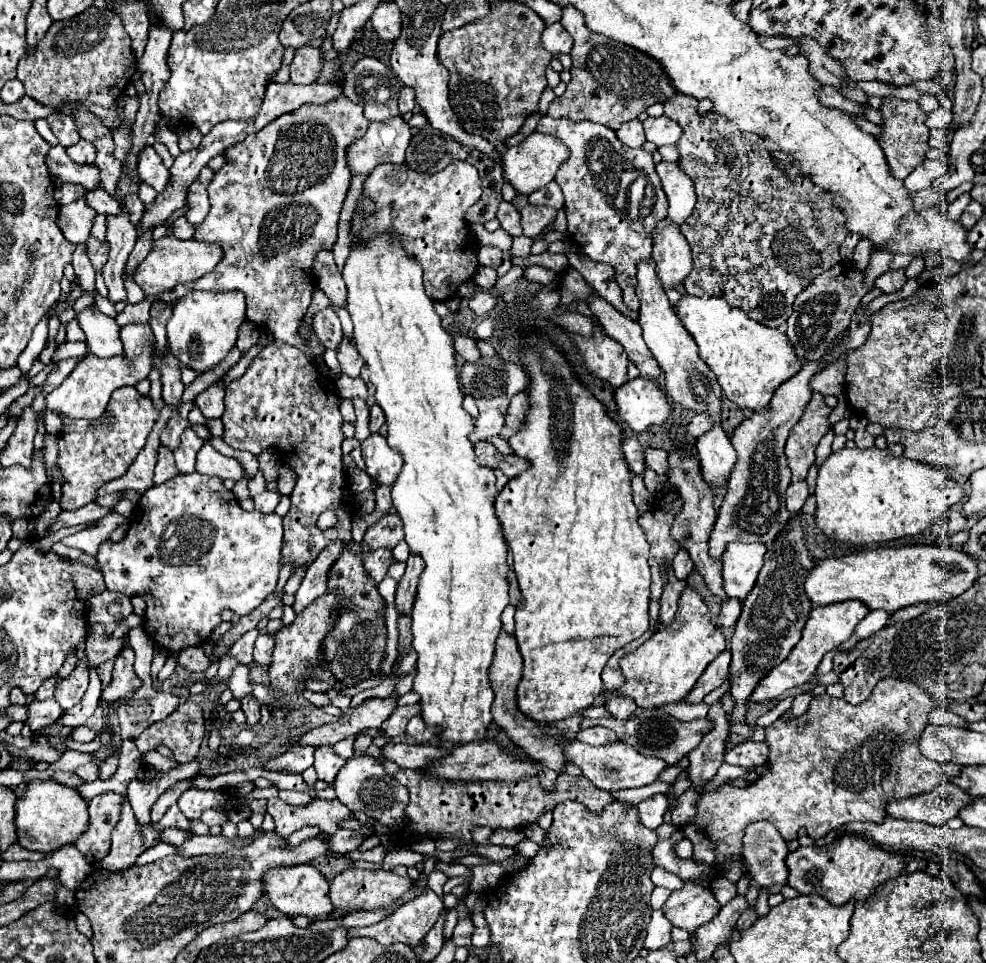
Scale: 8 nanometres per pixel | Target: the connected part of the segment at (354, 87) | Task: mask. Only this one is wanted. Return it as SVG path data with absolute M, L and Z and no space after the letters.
M362 57L346 75L344 75L344 95L352 103L360 103L364 107L364 115L368 121L384 123L392 117L400 117L398 113L398 97L400 97L402 83L396 79L390 67L386 67L376 57Z

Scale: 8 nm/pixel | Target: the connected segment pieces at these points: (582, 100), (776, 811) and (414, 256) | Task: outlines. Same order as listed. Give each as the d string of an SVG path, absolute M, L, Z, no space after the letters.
M566 5L560 21L574 39L574 47L570 51L572 79L564 95L550 103L550 117L570 117L574 121L588 119L616 131L624 121L636 119L650 105L666 103L678 93L658 61L630 45L612 41L600 33L592 33L584 23L584 13L580 13L576 7Z
M880 679L870 697L860 705L850 705L844 699L830 695L816 697L810 709L786 723L774 721L766 727L766 743L770 745L770 771L758 777L748 787L718 787L710 793L700 793L696 801L694 819L684 825L684 837L694 845L694 861L720 873L730 859L738 859L744 853L744 829L754 821L770 821L786 843L796 839L800 827L808 831L808 837L826 837L832 829L848 821L880 821L884 817L884 805L894 799L920 795L932 791L936 785L950 781L960 771L960 765L928 761L918 751L918 739L928 723L928 711L934 707L948 709L946 699L934 701L916 683L904 683L896 679Z
M454 161L446 169L428 175L410 169L406 163L384 163L364 181L358 201L366 197L376 205L376 213L354 209L348 235L350 247L364 247L380 235L398 237L406 255L424 269L426 295L432 301L450 301L458 287L478 269L478 239L464 217L482 197L476 167L468 161Z

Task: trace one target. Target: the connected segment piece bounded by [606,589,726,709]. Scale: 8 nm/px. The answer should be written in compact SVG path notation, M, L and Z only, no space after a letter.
M686 589L678 601L674 623L670 627L662 627L644 645L620 659L620 669L626 677L626 683L616 693L606 693L606 699L622 693L632 697L642 709L658 707L662 703L678 703L694 689L704 669L724 649L726 639L720 629L710 623L710 611L702 597L696 591Z

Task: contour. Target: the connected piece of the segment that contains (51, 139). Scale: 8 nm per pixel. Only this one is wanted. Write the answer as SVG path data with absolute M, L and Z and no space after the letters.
M36 119L34 125L36 125L36 131L38 131L38 133L40 133L40 135L50 143L50 145L56 145L56 137L54 137L54 133L50 131L46 119Z

